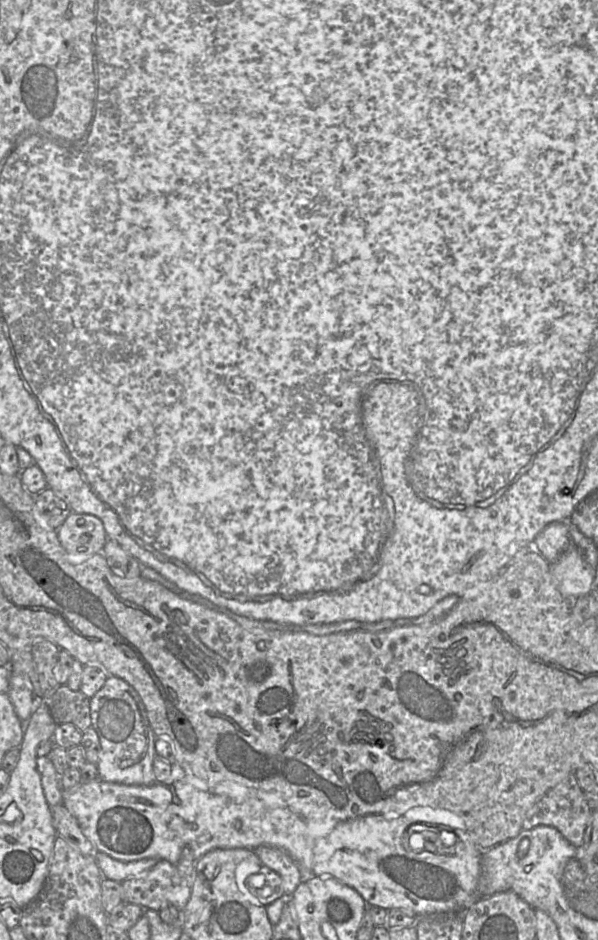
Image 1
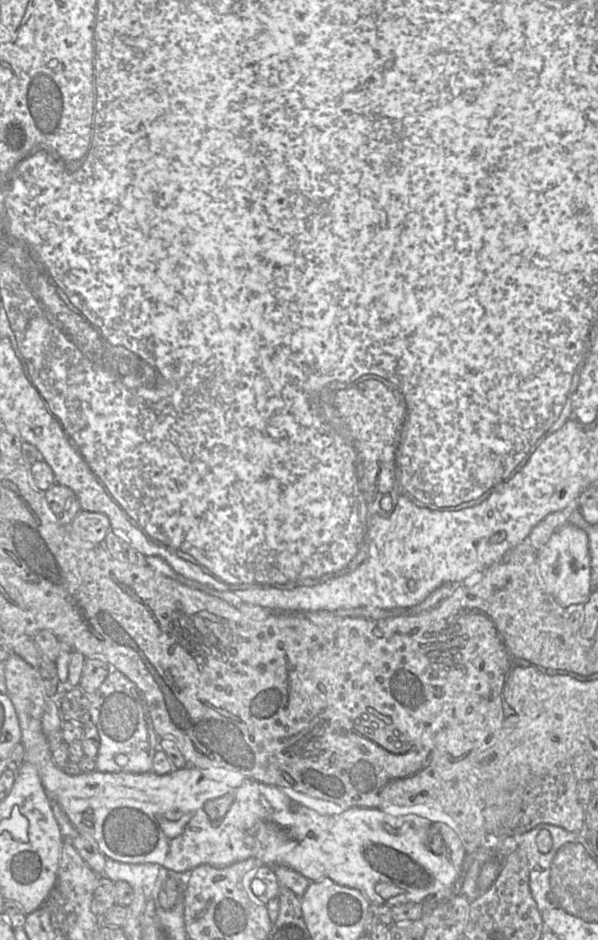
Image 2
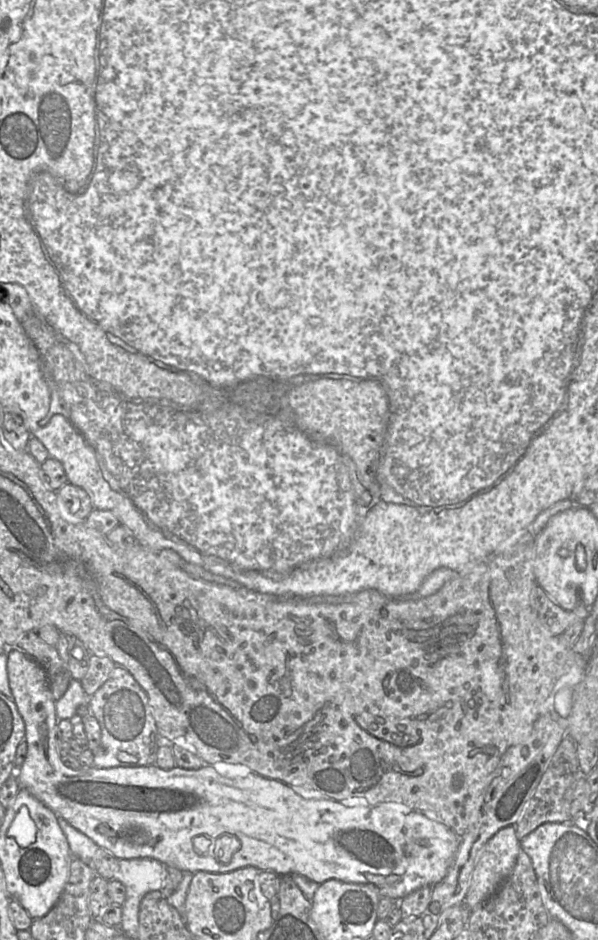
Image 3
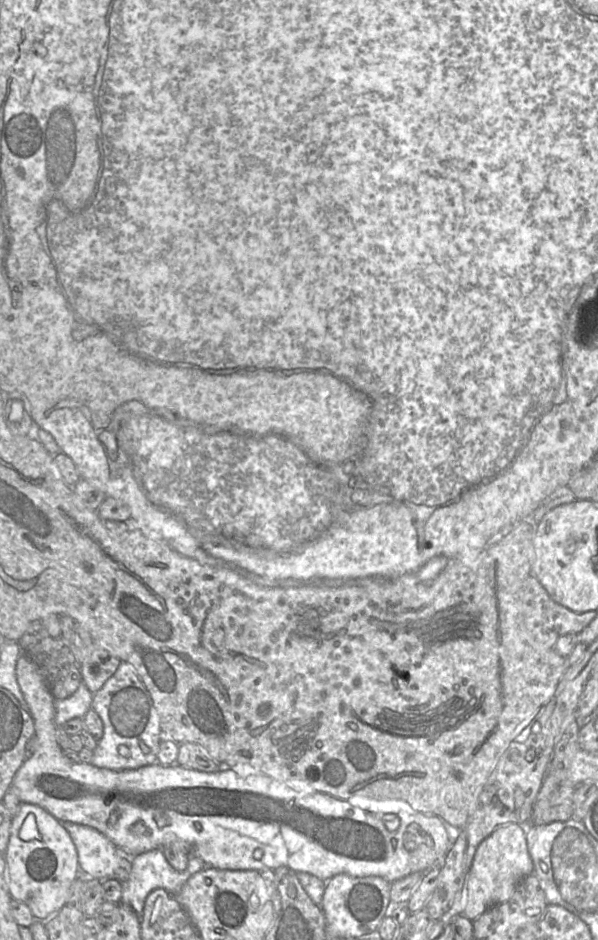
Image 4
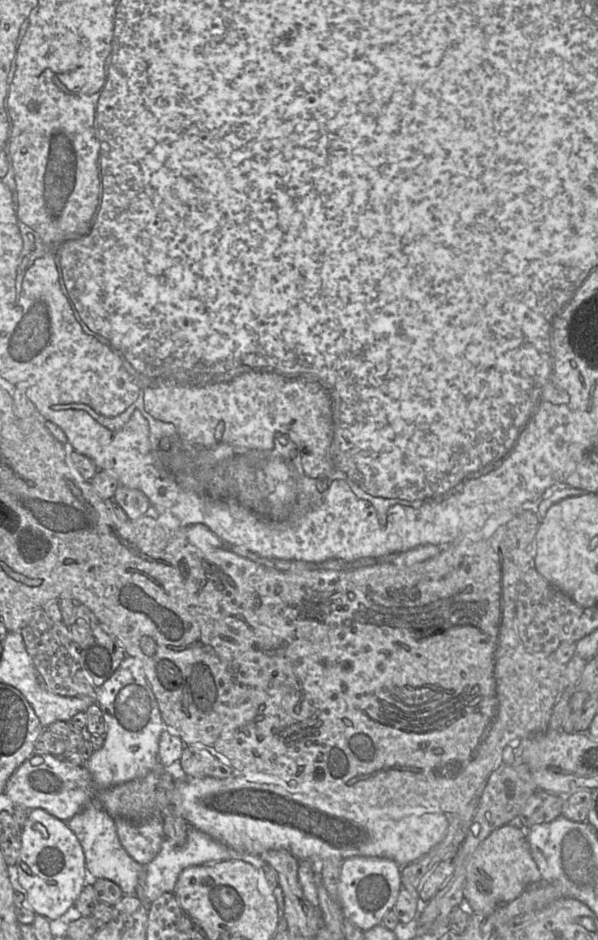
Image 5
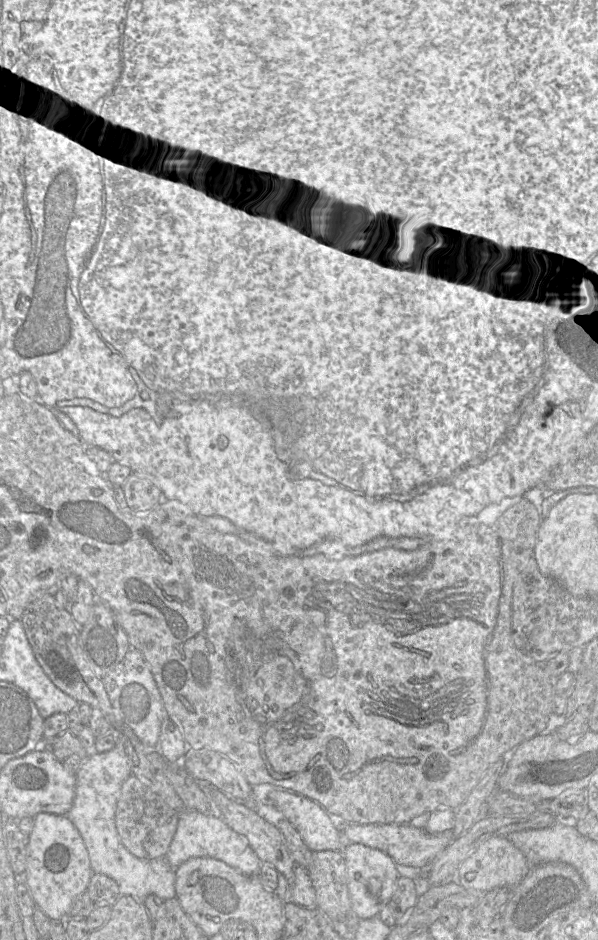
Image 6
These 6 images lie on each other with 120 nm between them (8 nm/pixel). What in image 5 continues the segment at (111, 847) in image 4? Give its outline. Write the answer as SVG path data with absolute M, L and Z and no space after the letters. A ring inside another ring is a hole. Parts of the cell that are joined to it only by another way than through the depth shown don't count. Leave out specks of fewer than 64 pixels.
M94 801L67 822L78 838L86 861L88 880L105 878L118 884L124 895L136 895L149 905L165 892L173 892L180 873L187 867L211 864L223 860L249 859L206 833L189 827L186 842L176 845L165 839L157 856L146 866L136 862L121 845L116 821Z

